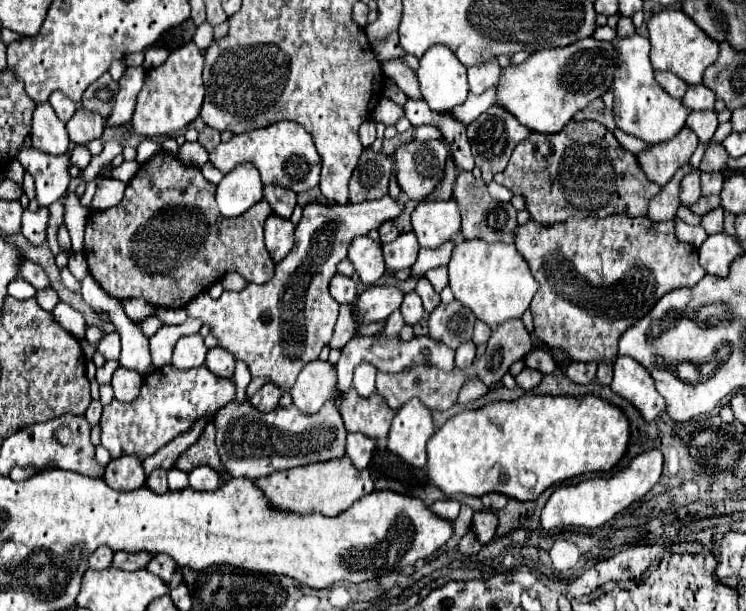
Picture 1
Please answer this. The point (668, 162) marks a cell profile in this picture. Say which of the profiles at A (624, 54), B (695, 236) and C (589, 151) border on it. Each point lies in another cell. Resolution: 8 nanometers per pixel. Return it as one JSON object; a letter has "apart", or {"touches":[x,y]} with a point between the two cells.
{"A":{"touches":[669,138]},"B":"apart","C":{"touches":[645,174]}}

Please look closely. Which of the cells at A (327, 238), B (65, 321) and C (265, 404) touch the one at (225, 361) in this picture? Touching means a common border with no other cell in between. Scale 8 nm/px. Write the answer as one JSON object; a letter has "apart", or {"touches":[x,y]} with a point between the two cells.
{"A":{"touches":[229,351]},"B":"apart","C":"apart"}

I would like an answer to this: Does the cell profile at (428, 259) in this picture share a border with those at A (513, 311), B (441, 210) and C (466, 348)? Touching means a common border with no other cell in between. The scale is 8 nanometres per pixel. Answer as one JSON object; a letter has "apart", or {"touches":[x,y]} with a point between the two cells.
{"A":{"touches":[450,253]},"B":{"touches":[438,247]},"C":"apart"}

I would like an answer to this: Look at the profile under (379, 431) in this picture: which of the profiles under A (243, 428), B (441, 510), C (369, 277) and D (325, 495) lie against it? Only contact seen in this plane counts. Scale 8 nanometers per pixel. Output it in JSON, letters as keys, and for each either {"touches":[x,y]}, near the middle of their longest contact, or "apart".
{"A":{"touches":[342,420]},"B":"apart","C":"apart","D":"apart"}

